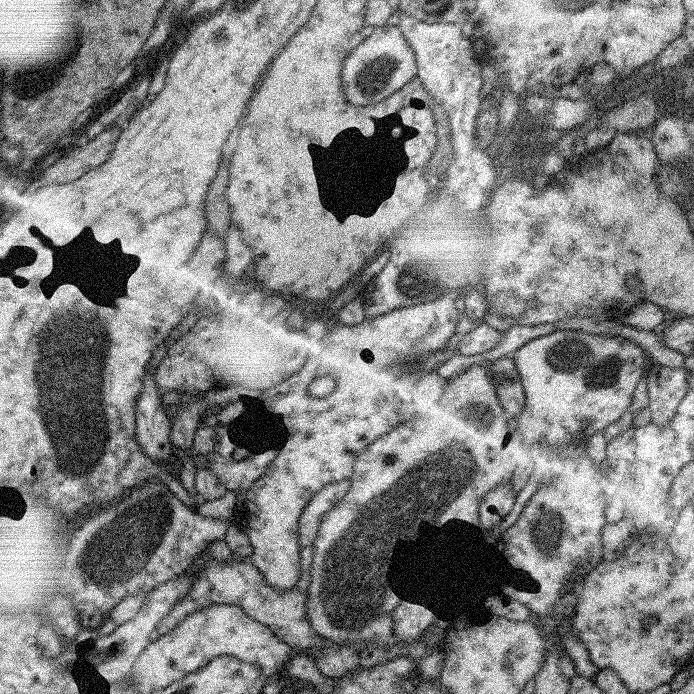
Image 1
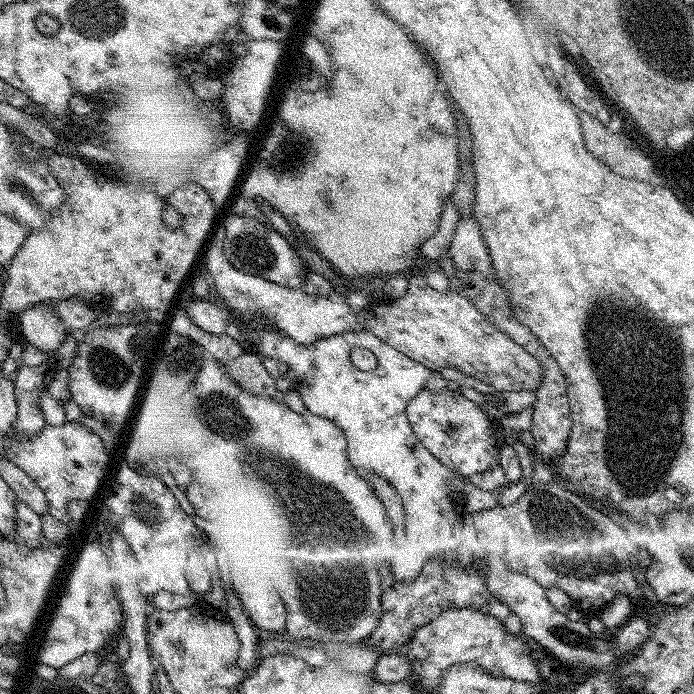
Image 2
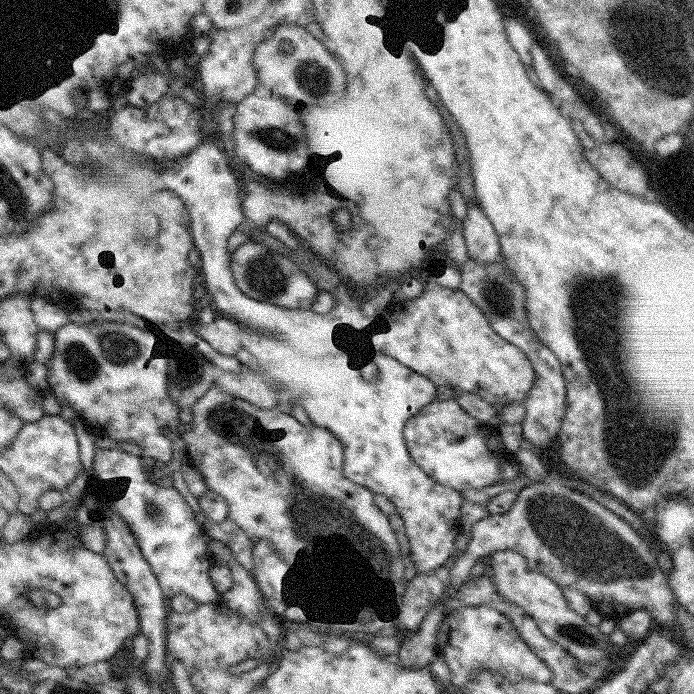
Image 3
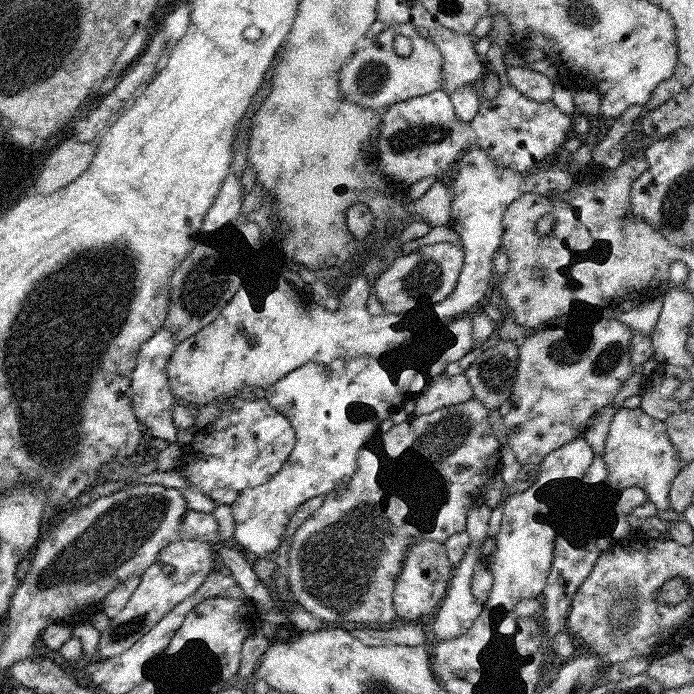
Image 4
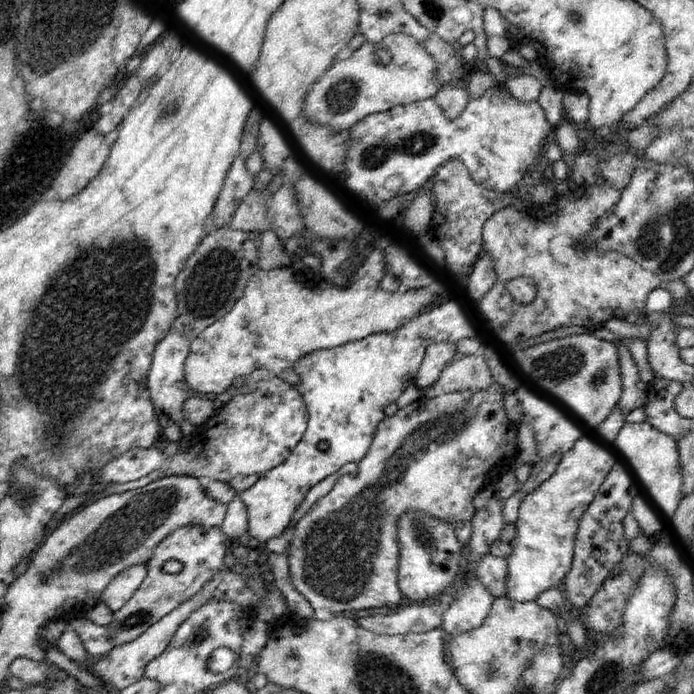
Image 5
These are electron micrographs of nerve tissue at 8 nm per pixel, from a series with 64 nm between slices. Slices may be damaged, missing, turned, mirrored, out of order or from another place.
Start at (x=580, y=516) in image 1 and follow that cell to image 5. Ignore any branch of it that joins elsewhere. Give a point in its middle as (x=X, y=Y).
(x=543, y=552)

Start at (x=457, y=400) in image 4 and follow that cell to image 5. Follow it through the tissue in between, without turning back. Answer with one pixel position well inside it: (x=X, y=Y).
(x=465, y=375)

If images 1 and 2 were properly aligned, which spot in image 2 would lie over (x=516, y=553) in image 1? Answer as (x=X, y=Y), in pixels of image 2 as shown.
(x=183, y=543)

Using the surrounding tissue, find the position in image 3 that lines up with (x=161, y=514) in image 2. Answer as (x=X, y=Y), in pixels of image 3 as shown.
(x=171, y=519)

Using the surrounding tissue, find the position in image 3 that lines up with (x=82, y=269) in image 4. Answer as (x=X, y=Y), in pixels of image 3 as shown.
(x=611, y=282)

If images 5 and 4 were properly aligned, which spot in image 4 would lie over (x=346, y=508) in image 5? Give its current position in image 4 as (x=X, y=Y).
(x=339, y=523)

